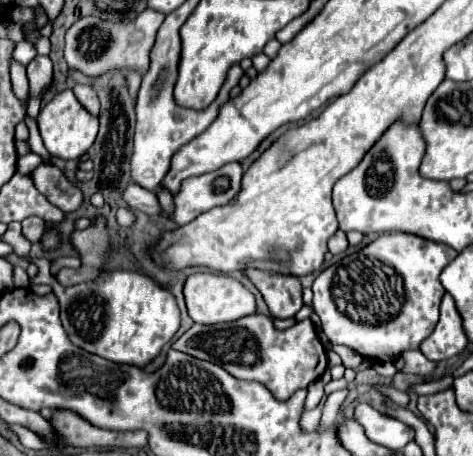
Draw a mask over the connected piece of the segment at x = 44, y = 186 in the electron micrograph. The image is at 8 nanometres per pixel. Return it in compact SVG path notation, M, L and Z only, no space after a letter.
M40 164L30 172L36 188L48 202L58 206L62 212L72 212L82 202L82 192L68 182L68 178L52 164Z

